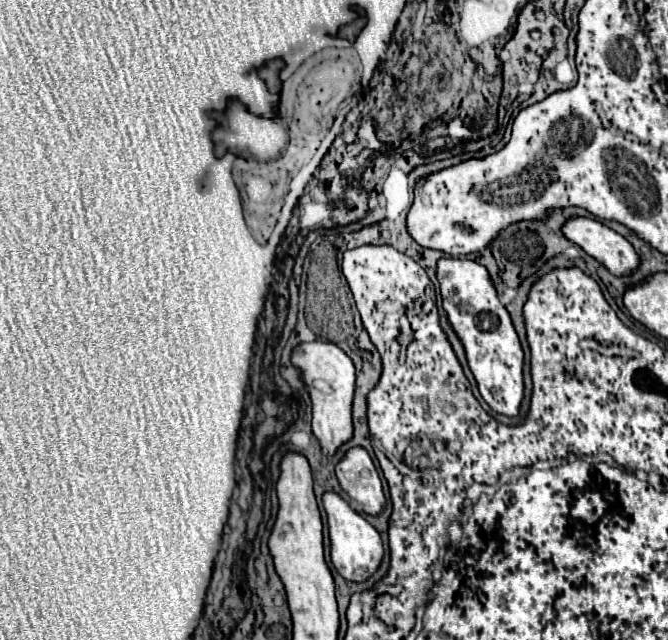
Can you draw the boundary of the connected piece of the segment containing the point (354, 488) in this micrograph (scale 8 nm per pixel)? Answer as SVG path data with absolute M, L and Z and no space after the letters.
M353 446L345 452L341 462L335 466L341 488L357 502L363 504L367 514L379 514L385 506L385 494L379 474L365 448Z

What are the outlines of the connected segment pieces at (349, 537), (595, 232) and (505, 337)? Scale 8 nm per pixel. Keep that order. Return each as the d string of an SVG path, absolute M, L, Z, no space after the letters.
M325 492L323 506L327 512L333 566L345 580L351 580L351 582L367 580L379 568L383 558L383 542L379 532L359 512L355 512L337 492Z
M571 216L561 226L561 232L615 276L627 274L639 264L639 256L633 246L621 234L595 218Z
M439 258L437 280L443 310L465 348L469 368L477 380L483 400L495 412L515 416L523 400L523 350L509 314L497 298L489 272L471 258Z

